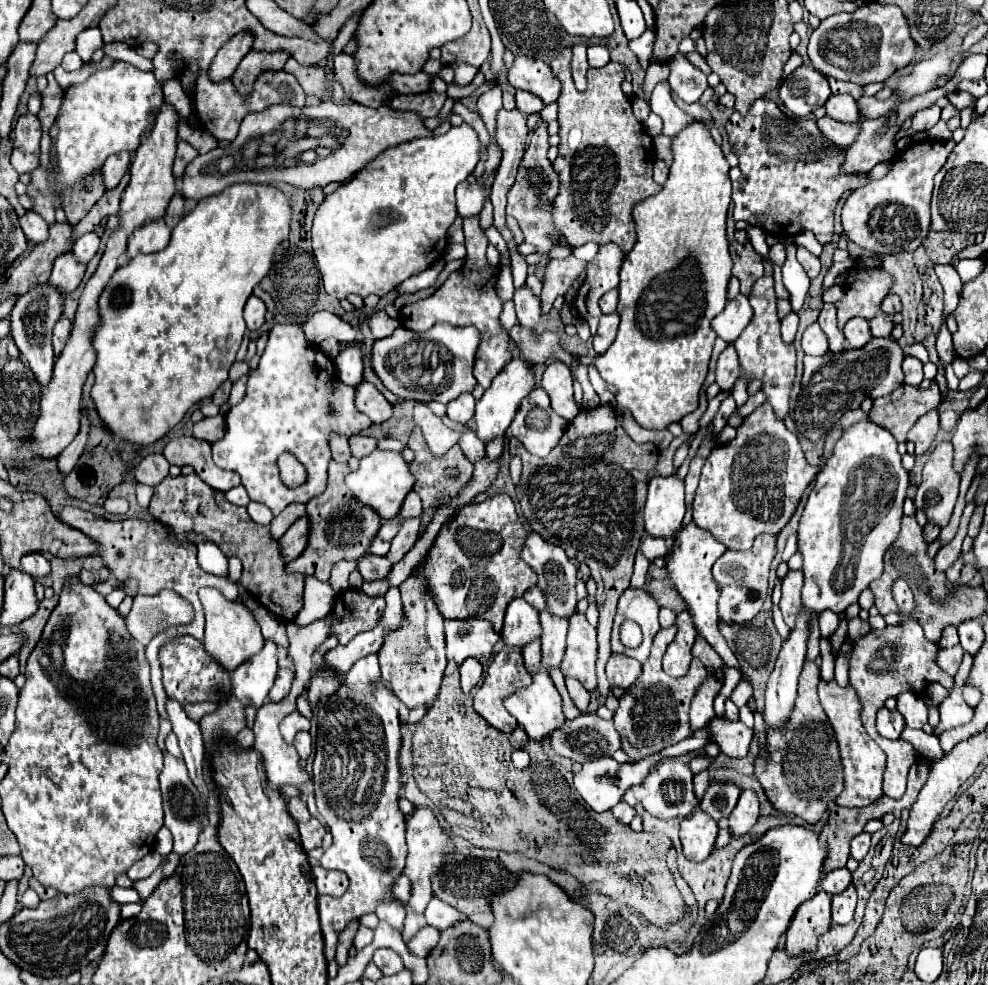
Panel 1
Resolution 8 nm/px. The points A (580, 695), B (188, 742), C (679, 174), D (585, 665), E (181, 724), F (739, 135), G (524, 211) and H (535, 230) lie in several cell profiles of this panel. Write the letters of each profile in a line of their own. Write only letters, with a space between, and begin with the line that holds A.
A
B E
C
D
F
G H

